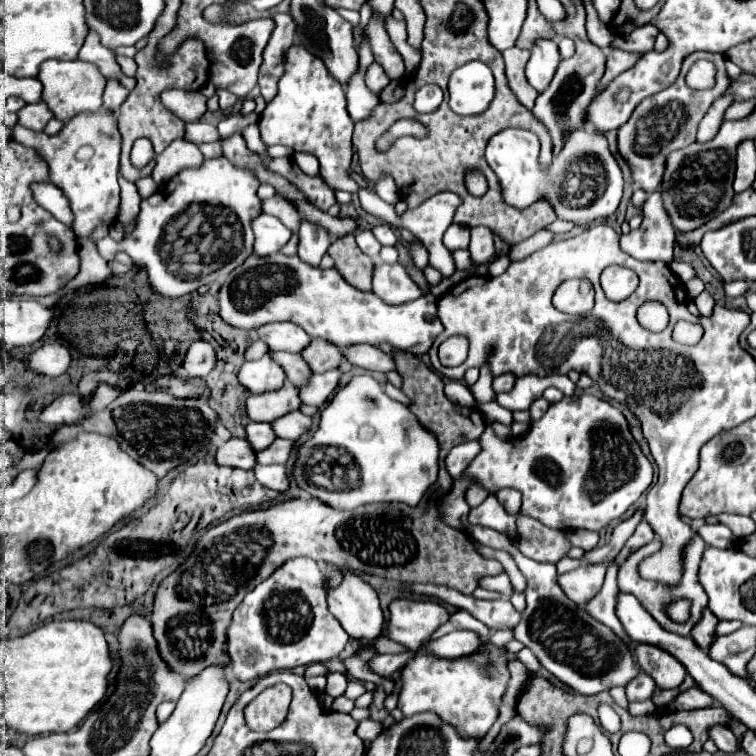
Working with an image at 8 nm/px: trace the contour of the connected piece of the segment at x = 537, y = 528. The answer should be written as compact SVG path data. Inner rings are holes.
M519 516L519 530L523 532L523 544L525 544L525 556L537 560L537 562L557 562L561 560L567 550L571 548L565 540L564 531L547 528L539 524L533 518Z

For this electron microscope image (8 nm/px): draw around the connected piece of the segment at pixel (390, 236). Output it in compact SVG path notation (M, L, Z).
M377 224L371 228L371 232L375 234L375 238L383 244L383 246L395 246L397 244L397 236L393 232L393 226L389 224Z

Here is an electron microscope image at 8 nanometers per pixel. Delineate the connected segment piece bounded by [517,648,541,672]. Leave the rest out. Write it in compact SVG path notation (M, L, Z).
M529 648L519 650L519 652L517 652L517 660L521 660L521 662L527 666L527 670L531 670L531 672L537 672L537 670L541 668L539 660L533 656L533 652L529 652Z

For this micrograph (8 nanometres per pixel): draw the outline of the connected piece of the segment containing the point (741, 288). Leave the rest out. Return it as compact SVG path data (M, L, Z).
M727 282L723 284L723 290L727 296L743 296L753 286L753 282Z

